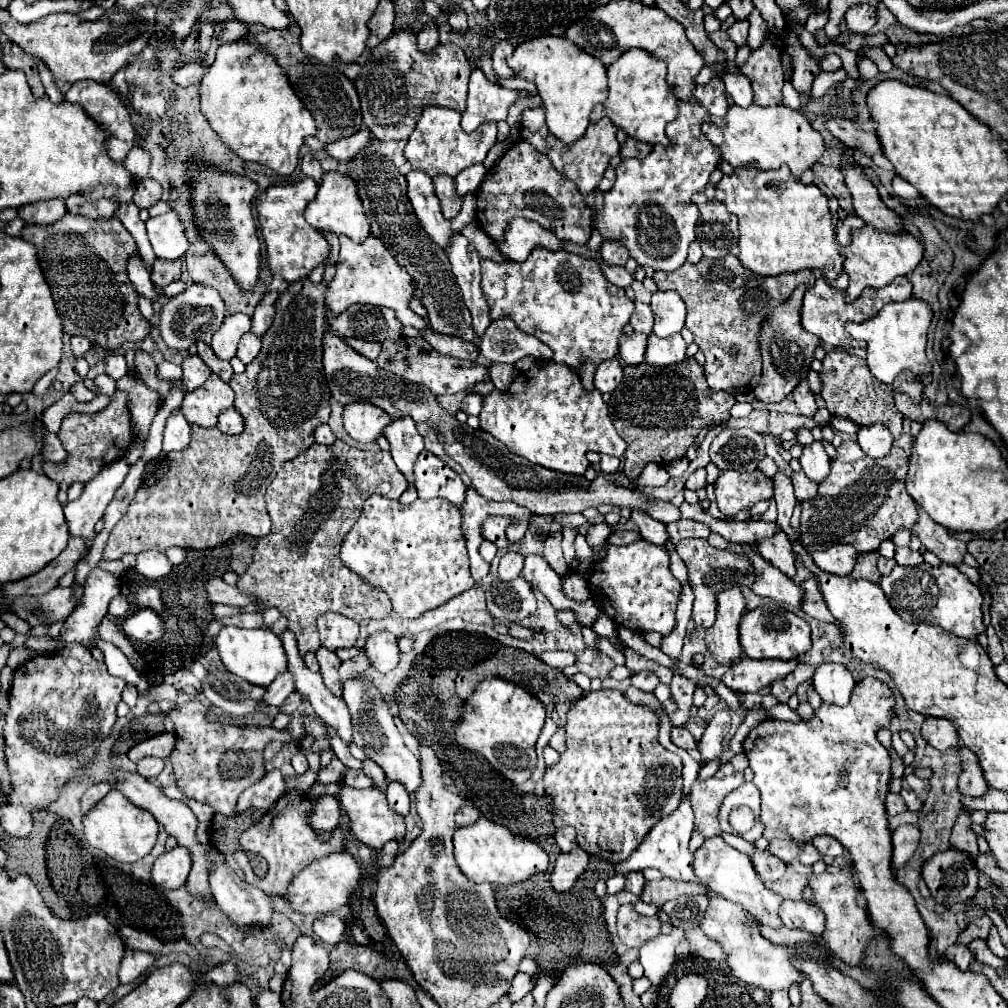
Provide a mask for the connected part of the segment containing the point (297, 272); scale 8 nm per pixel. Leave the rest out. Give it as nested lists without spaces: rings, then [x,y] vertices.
[[[304,178],[288,186],[270,186],[256,202],[258,222],[266,242],[266,264],[272,274],[280,274],[288,282],[306,278],[330,254],[330,244],[324,232],[308,226],[304,220],[304,208],[316,196],[316,190],[316,182],[312,178]]]

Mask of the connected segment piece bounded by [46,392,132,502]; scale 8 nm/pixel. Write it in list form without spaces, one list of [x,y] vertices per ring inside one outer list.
[[[116,392],[112,402],[96,412],[96,414],[68,414],[62,420],[62,428],[58,432],[58,438],[62,440],[66,452],[70,458],[64,464],[52,464],[46,462],[46,476],[58,482],[58,500],[66,502],[66,490],[72,482],[88,482],[92,476],[96,476],[96,470],[100,470],[104,464],[118,460],[124,456],[128,444],[132,442],[132,426],[130,426],[130,414],[126,408],[126,396],[122,392]]]

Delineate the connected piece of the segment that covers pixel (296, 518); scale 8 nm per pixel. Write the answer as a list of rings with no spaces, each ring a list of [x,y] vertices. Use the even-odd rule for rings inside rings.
[[[336,440],[330,446],[312,444],[300,456],[288,460],[282,470],[274,476],[266,490],[266,504],[272,518],[272,530],[268,536],[258,538],[258,546],[254,550],[254,560],[248,570],[238,578],[236,586],[246,592],[254,594],[262,608],[274,606],[286,616],[288,628],[294,632],[298,650],[304,656],[306,652],[318,650],[318,634],[316,634],[316,618],[320,612],[340,612],[356,622],[370,620],[370,618],[384,618],[390,614],[392,604],[388,602],[388,594],[384,590],[376,590],[368,586],[364,578],[356,572],[348,570],[344,562],[340,562],[340,546],[348,530],[354,526],[362,512],[362,504],[368,496],[380,494],[386,498],[400,498],[400,494],[408,488],[402,472],[396,468],[390,452],[368,452],[348,446],[342,440]]]

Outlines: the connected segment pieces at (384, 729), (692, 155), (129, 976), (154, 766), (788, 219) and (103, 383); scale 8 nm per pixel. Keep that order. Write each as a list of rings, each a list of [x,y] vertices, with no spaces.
[[[362,676],[350,678],[344,684],[344,696],[350,716],[352,716],[352,730],[354,730],[354,744],[360,746],[368,758],[372,758],[388,776],[388,780],[398,780],[406,786],[412,794],[416,786],[420,786],[420,760],[406,748],[402,736],[394,724],[392,706],[384,700],[382,692]]]
[[[720,76],[708,84],[699,85],[694,92],[696,102],[678,102],[680,114],[672,122],[672,129],[665,128],[670,140],[668,146],[656,144],[646,158],[622,160],[616,168],[616,182],[604,194],[604,210],[594,220],[594,226],[608,240],[620,240],[630,256],[640,266],[654,270],[674,272],[686,262],[686,252],[694,240],[694,228],[698,220],[698,206],[692,202],[692,194],[704,192],[710,174],[720,162],[720,150],[700,130],[700,124],[708,120],[708,114],[723,117],[729,104],[726,86]]]
[[[126,948],[124,952],[124,958],[122,958],[122,964],[120,964],[120,982],[122,984],[128,984],[128,982],[134,982],[142,972],[146,972],[152,962],[156,958],[148,952],[140,952],[140,950],[130,950]]]
[[[144,758],[144,760],[140,760],[136,764],[136,774],[144,776],[148,780],[148,778],[154,778],[156,774],[160,774],[162,768],[164,768],[162,760],[158,760],[158,758]]]
[[[742,166],[716,184],[716,200],[724,202],[740,222],[740,262],[744,268],[778,276],[802,268],[818,268],[826,278],[838,278],[842,272],[840,244],[836,242],[828,198],[814,184],[802,184],[792,176],[788,166],[778,170],[756,170]]]
[[[101,374],[94,379],[96,386],[95,394],[96,396],[108,395],[111,396],[116,390],[116,382],[110,378],[108,375]]]

